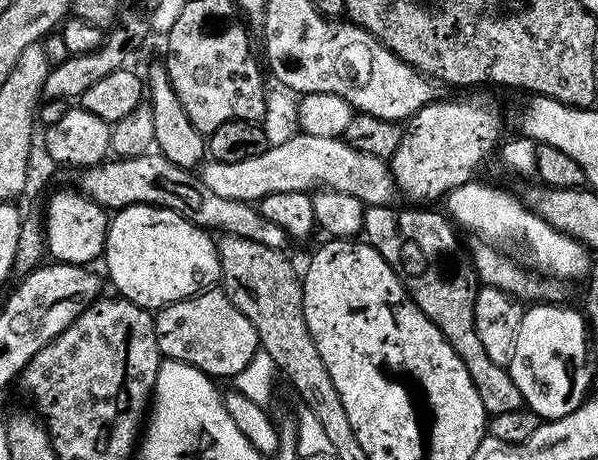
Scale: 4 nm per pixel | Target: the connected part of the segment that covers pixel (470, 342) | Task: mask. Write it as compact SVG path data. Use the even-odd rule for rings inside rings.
M404 273L400 283L408 290L408 296L426 313L426 317L446 337L450 349L458 353L462 365L466 365L466 373L470 373L470 381L474 381L474 389L478 389L478 397L482 397L482 405L489 416L498 413L510 413L524 407L522 393L518 393L518 385L510 377L507 367L494 365L482 349L482 341L478 341L478 333L474 329L474 297L476 293L470 293L470 285L478 285L478 281L456 281L456 285L450 285L448 281L442 281L436 273ZM456 293L456 301L450 301L450 295Z

